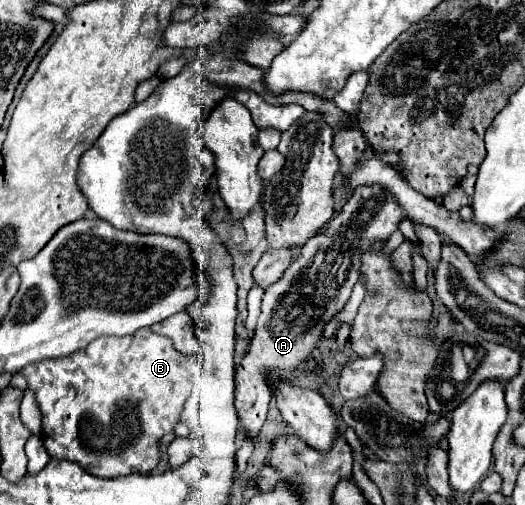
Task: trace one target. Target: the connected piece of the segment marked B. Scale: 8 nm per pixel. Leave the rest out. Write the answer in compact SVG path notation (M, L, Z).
M141 328L129 336L105 336L93 340L87 348L65 358L43 360L23 368L29 388L35 392L43 412L43 444L49 456L81 464L99 478L117 478L125 474L149 474L159 462L159 440L179 422L183 406L191 394L189 368L193 358L177 352L167 336Z

